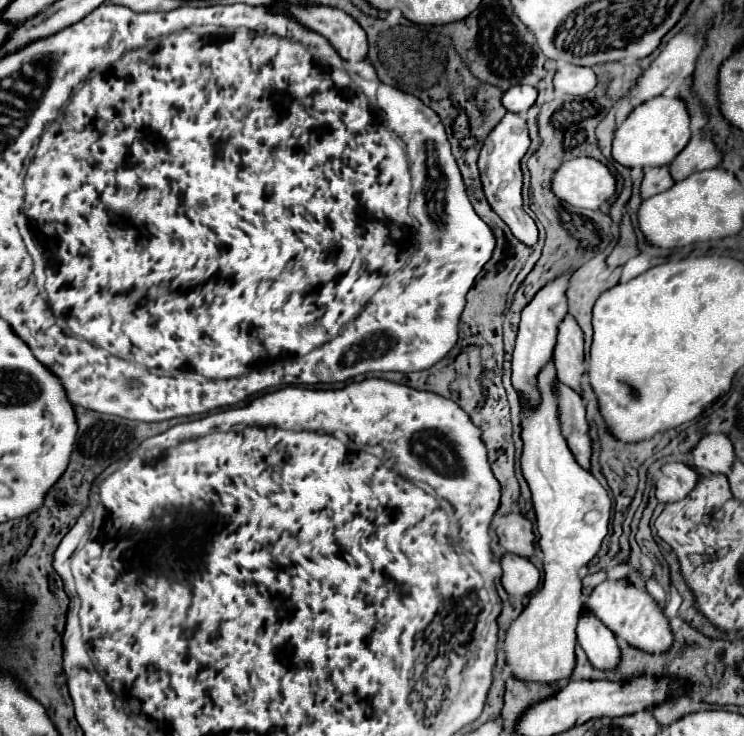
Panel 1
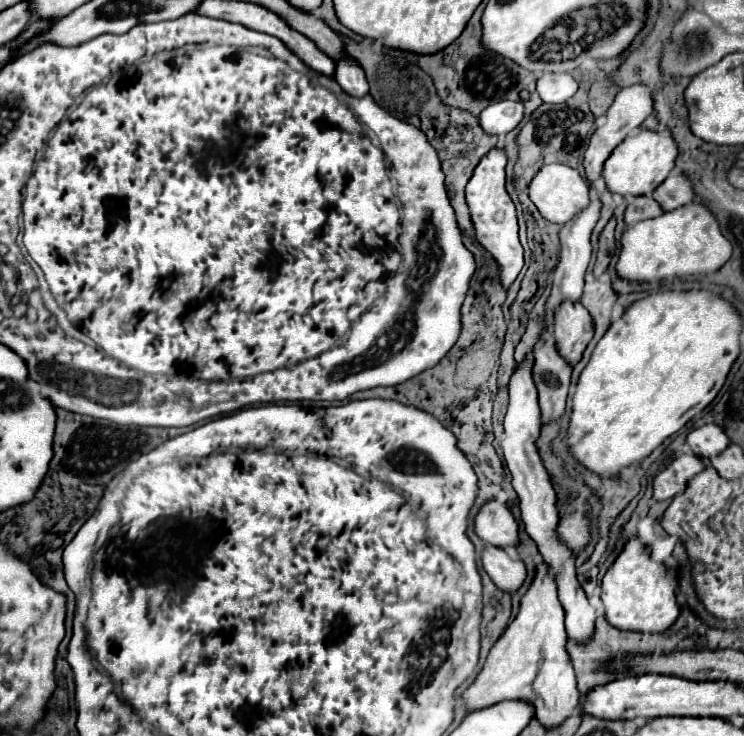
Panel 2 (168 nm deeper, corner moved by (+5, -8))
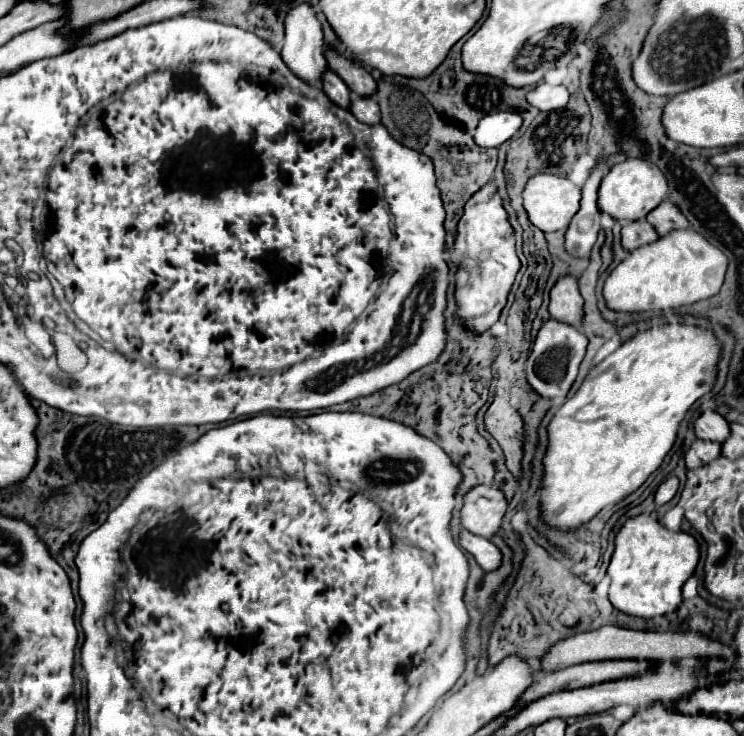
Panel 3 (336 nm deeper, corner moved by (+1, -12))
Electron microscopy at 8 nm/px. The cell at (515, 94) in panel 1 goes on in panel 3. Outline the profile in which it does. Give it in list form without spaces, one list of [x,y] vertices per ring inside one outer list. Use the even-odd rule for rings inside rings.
[[[494,112],[480,120],[474,130],[474,140],[482,148],[498,148],[510,140],[520,126],[522,118],[516,112]]]

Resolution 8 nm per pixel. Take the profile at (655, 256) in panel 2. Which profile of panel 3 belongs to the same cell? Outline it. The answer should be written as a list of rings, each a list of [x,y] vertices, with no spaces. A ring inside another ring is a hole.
[[[674,230],[654,244],[636,248],[620,262],[604,282],[606,306],[614,312],[668,312],[696,304],[720,292],[728,258],[704,236],[688,230]]]

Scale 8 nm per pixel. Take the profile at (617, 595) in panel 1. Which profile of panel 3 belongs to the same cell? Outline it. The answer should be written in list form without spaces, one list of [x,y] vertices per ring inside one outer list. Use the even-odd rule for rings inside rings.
[[[638,514],[616,534],[616,550],[608,566],[612,578],[610,602],[618,610],[640,618],[672,612],[682,602],[682,586],[692,576],[698,558],[700,548],[694,536],[682,530],[668,530],[652,514]]]

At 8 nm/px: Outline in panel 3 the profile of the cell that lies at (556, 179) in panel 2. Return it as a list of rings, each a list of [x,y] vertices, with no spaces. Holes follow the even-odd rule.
[[[536,174],[528,180],[528,184],[522,192],[522,206],[528,214],[530,224],[534,224],[544,234],[548,234],[548,232],[558,232],[558,230],[568,228],[572,216],[580,208],[580,198],[582,198],[580,186],[576,186],[568,178],[554,176],[554,174]]]

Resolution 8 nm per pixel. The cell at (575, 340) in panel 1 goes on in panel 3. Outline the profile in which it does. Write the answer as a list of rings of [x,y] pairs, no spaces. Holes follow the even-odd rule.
[[[562,274],[554,288],[550,290],[550,314],[558,322],[582,326],[584,300],[578,290],[578,278],[572,274]]]

